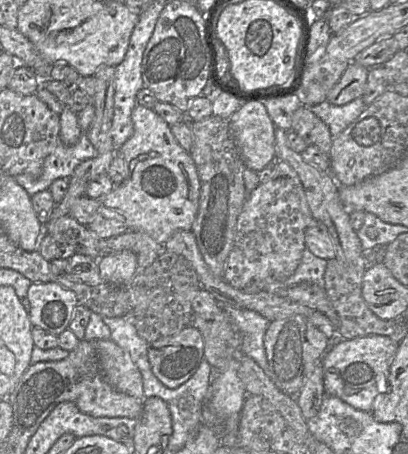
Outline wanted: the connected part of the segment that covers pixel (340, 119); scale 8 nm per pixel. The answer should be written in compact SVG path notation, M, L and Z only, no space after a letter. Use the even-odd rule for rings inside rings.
M359 97L340 106L333 105L325 100L310 107L310 109L328 126L334 138L355 121L366 107L362 97Z

